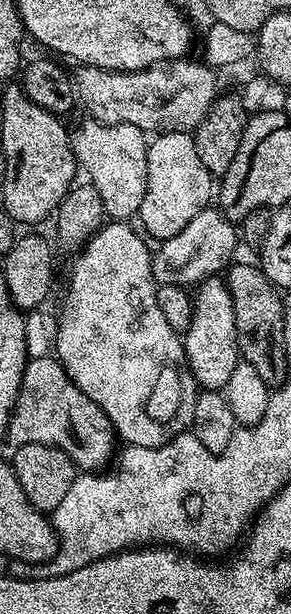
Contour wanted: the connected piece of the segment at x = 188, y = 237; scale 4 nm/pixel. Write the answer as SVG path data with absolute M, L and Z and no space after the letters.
M206 208L180 232L175 232L175 236L164 239L158 246L161 247L152 251L153 281L162 286L175 284L193 288L207 278L220 275L230 265L233 249L239 246L239 230L220 209Z

